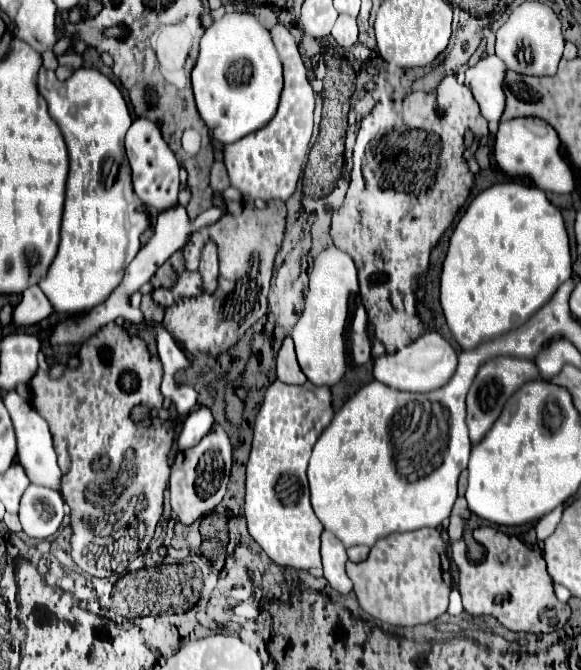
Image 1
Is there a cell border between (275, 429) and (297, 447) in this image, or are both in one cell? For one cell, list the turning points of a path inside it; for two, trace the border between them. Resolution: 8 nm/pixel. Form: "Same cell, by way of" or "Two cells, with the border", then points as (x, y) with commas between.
Same cell, by way of (290, 446)

